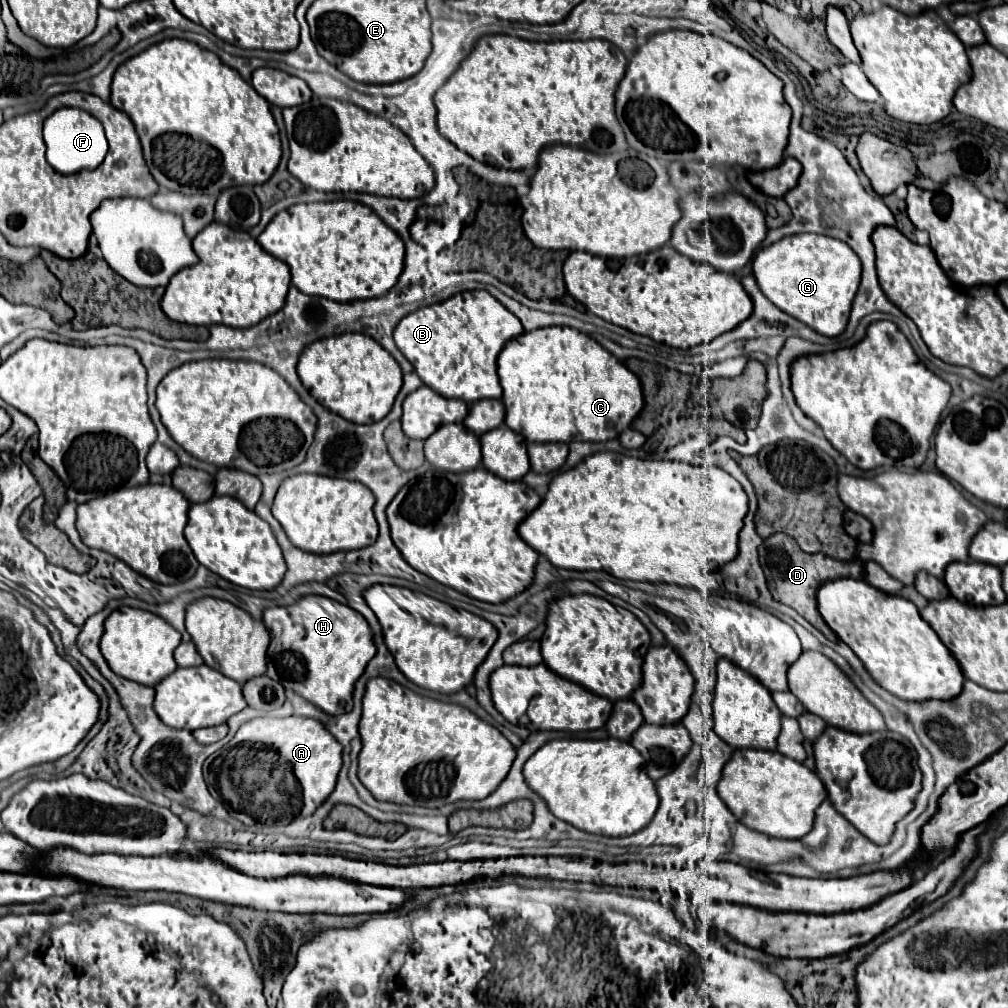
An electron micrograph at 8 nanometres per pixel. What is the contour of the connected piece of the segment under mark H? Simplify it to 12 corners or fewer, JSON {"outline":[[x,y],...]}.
{"outline":[[271,607],[267,675],[329,715],[375,657],[359,611]]}

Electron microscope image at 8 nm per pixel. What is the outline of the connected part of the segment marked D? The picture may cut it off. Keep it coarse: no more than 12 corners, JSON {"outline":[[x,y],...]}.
{"outline":[[785,533],[759,547],[771,595],[793,607],[829,641],[817,613],[823,581],[863,579],[863,563],[803,553]]}

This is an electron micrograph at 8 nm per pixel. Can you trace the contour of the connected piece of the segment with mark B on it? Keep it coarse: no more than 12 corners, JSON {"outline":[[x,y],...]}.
{"outline":[[489,291],[405,315],[393,339],[425,385],[501,397],[521,321]]}

